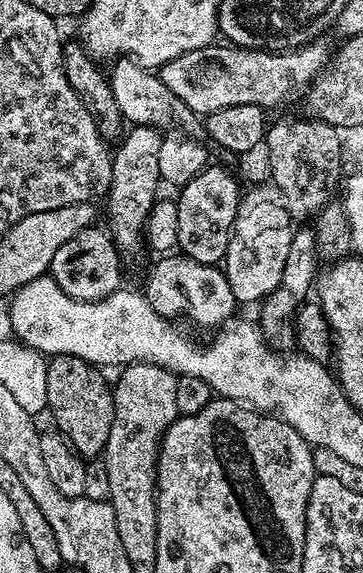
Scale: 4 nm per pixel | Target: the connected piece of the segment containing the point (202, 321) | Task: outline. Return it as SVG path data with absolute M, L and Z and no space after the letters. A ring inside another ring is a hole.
M163 255L151 269L147 277L145 296L161 316L168 319L188 317L195 325L203 329L214 330L236 316L237 302L230 290L222 268L205 263L197 263L186 255Z

